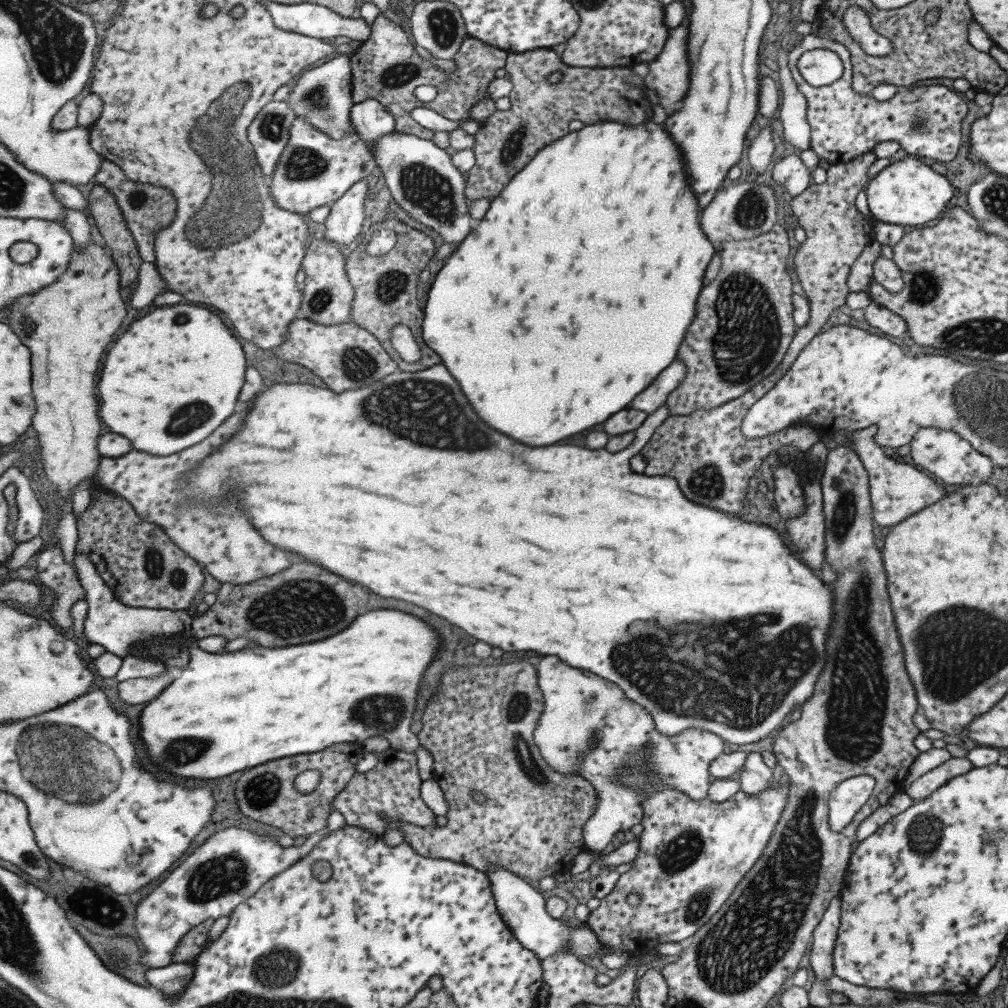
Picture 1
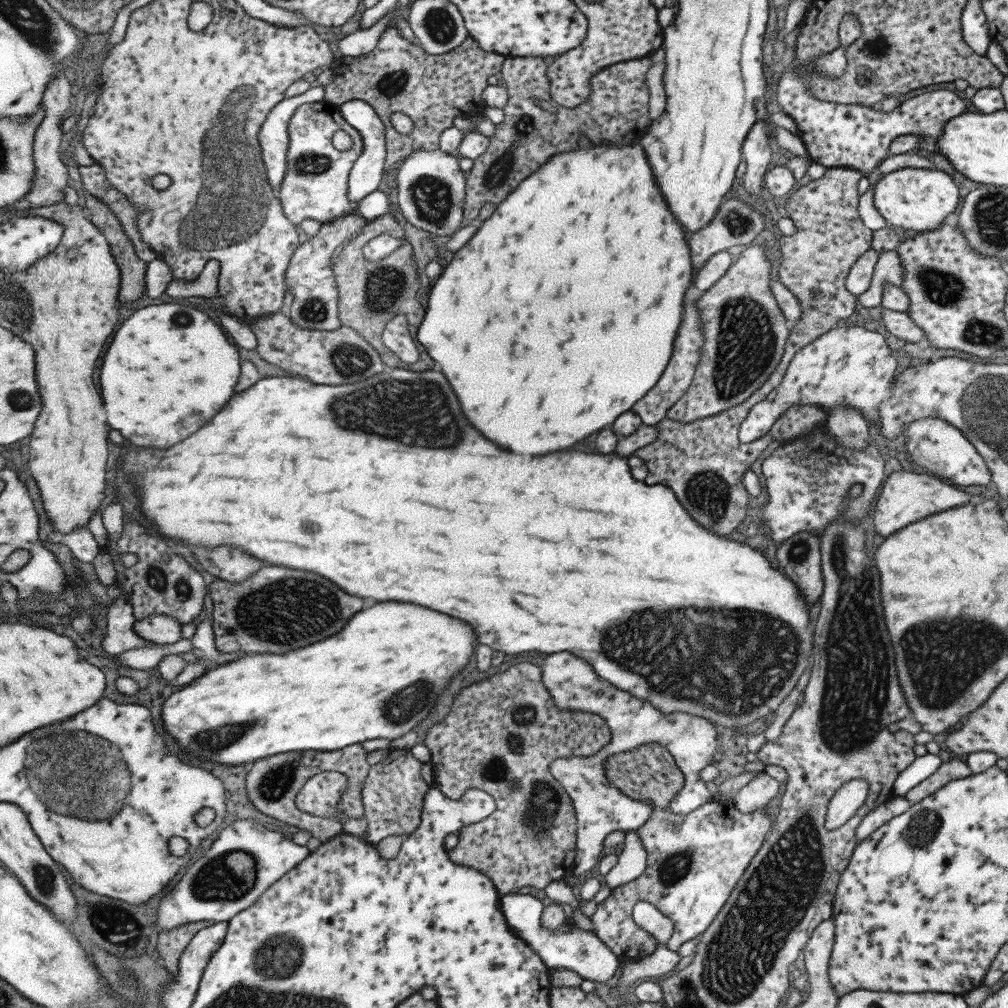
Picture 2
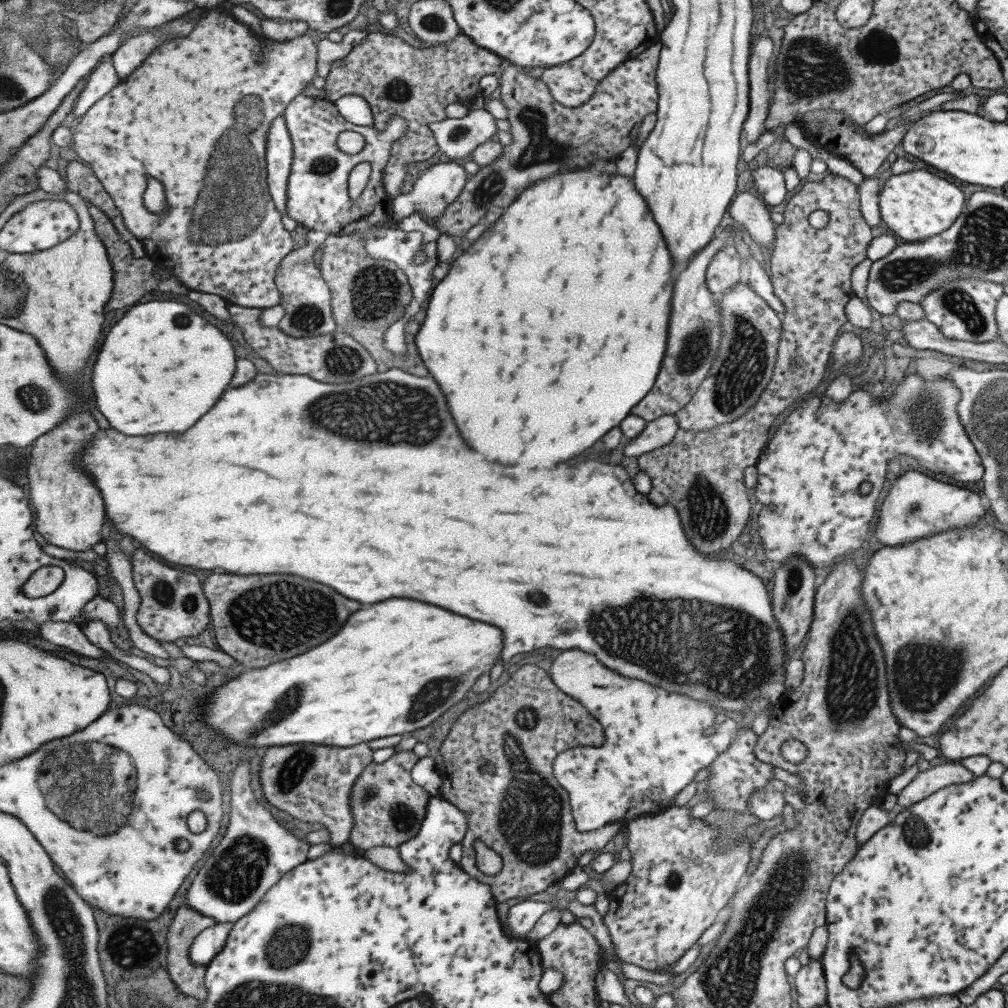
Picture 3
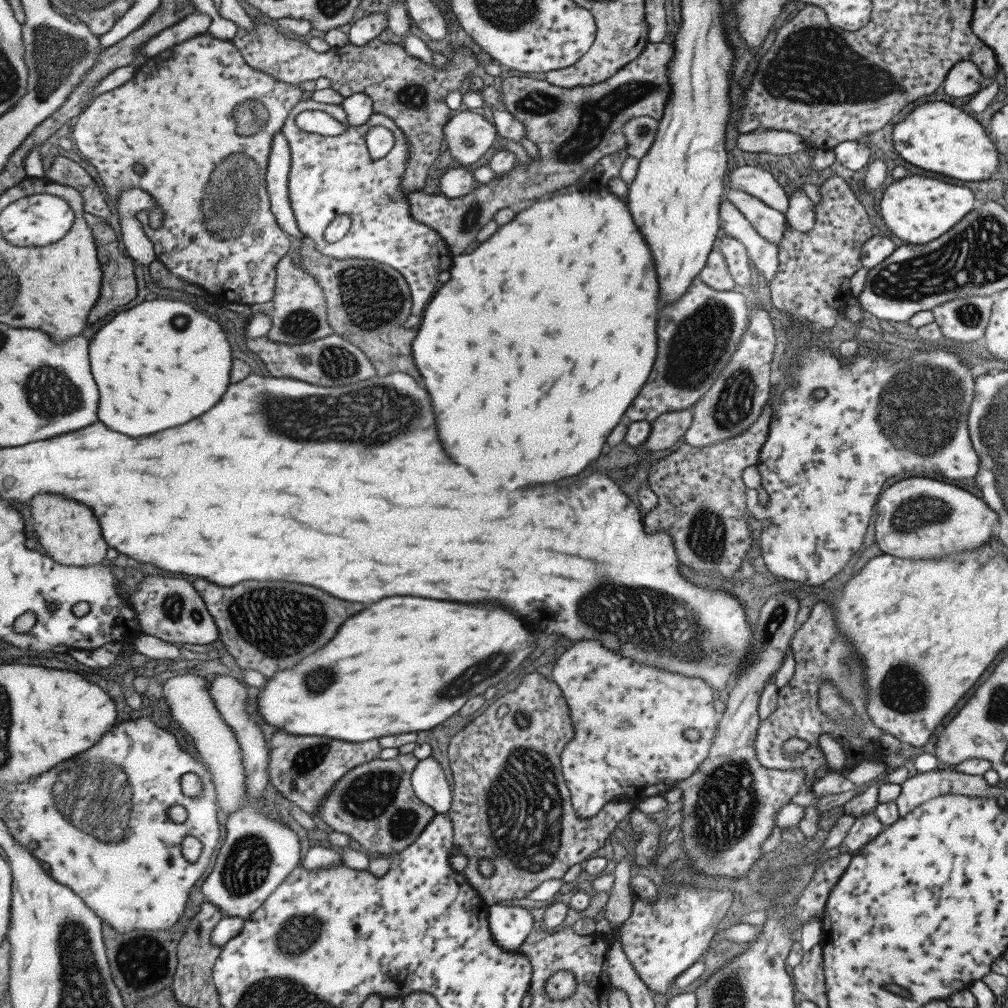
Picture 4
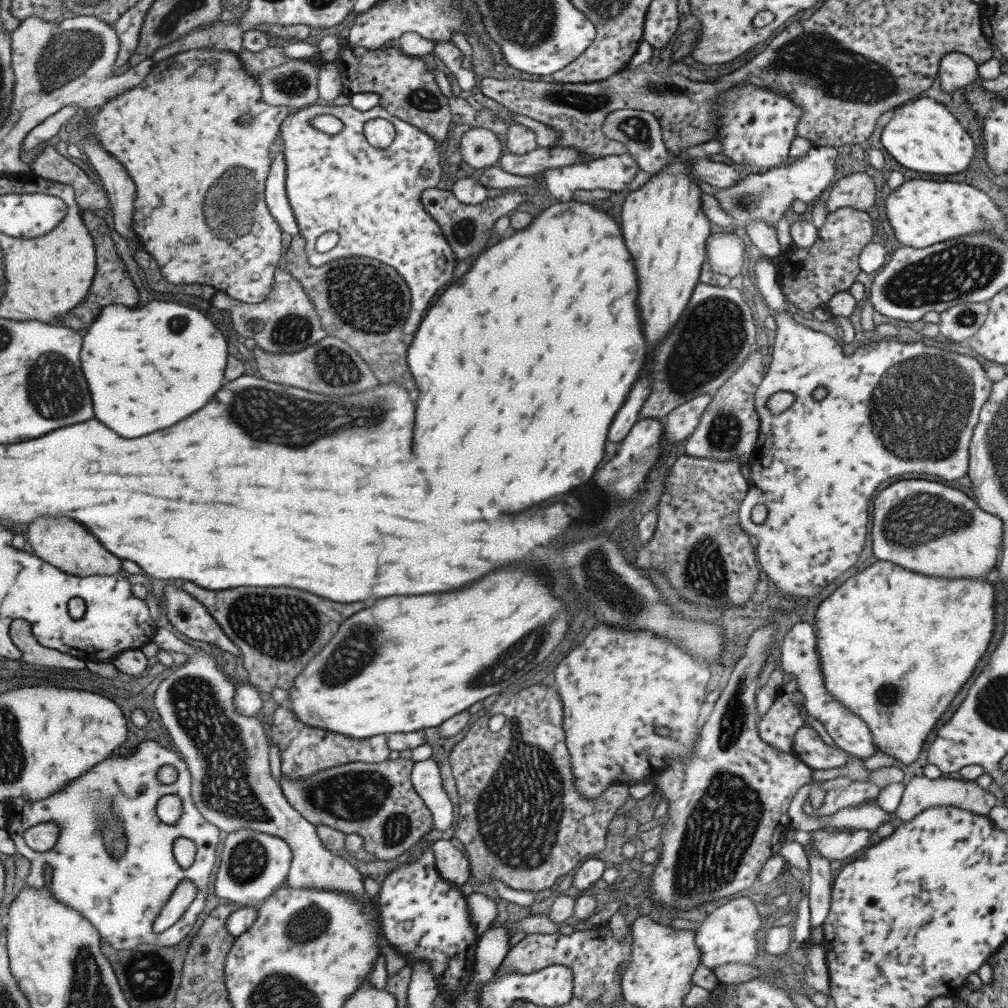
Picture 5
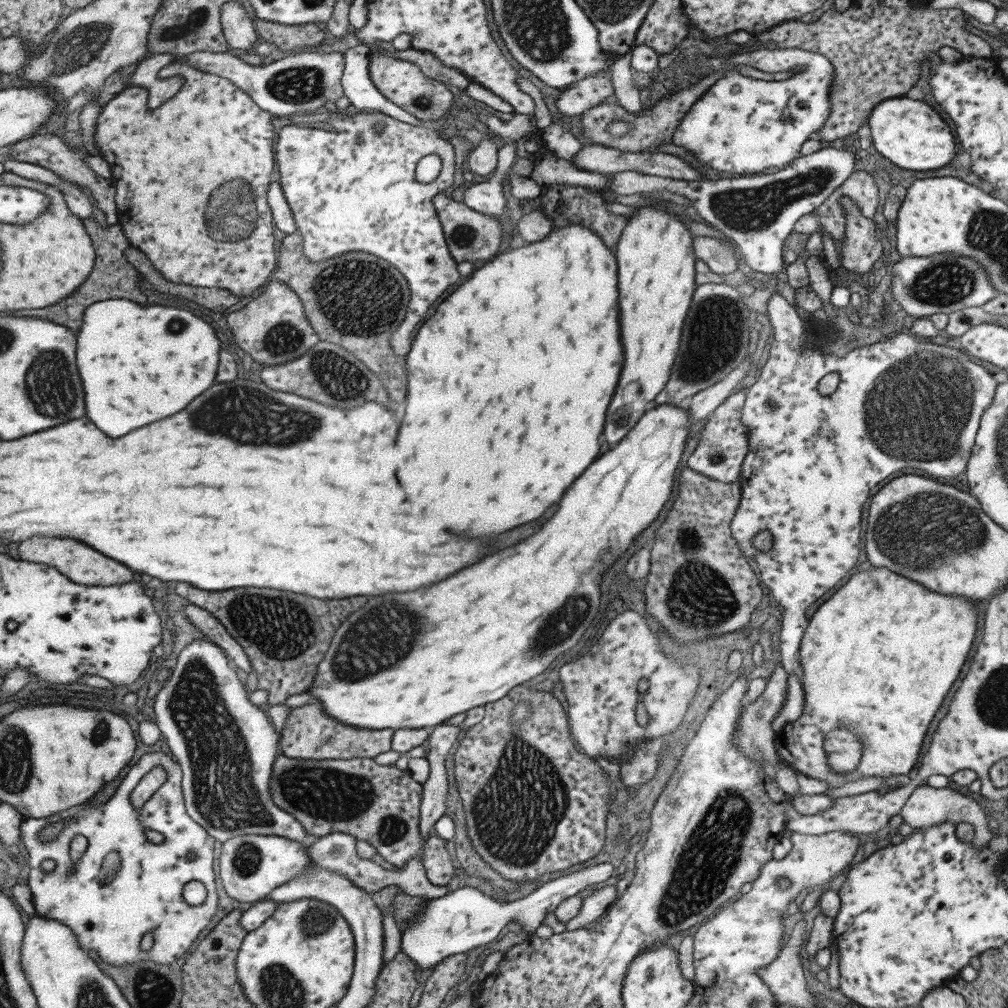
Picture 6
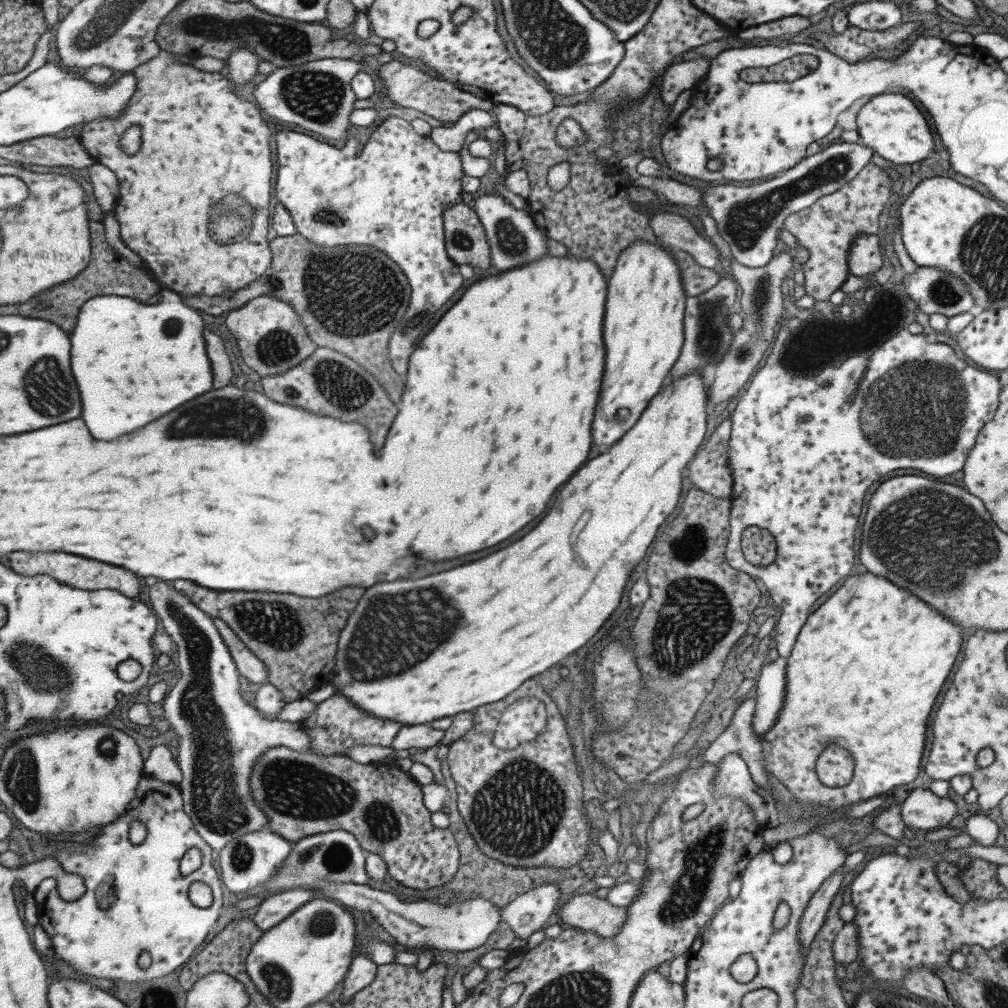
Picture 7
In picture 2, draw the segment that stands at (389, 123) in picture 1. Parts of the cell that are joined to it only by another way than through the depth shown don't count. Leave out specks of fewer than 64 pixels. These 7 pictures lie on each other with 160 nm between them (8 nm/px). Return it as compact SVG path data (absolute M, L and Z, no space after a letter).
M361 99L350 100L339 106L339 108L342 118L360 132L363 142L365 142L364 153L353 165L353 170L348 180L349 198L353 202L359 203L372 192L379 190L379 186L381 186L388 155L386 130L388 124L383 123L383 118L379 117L379 114L377 114L377 111L375 111L375 108L371 104Z

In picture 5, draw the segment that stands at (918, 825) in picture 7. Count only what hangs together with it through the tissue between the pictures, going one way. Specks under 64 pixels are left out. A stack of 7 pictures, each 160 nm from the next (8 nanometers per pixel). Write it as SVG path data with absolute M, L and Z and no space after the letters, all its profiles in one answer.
M923 775L914 776L905 784L899 804L893 815L901 822L909 822L917 814L932 806L954 806L961 810L968 810L973 814L988 816L988 812L995 806L995 797L991 793L987 793L985 789L977 787L973 780L945 779L945 777L931 780Z

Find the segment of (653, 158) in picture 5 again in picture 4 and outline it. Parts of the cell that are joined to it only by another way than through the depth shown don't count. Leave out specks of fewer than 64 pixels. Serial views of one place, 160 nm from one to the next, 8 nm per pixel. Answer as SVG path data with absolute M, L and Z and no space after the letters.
M635 116L623 124L623 137L626 143L624 150L628 156L640 160L653 144L657 124L658 122L649 116Z

